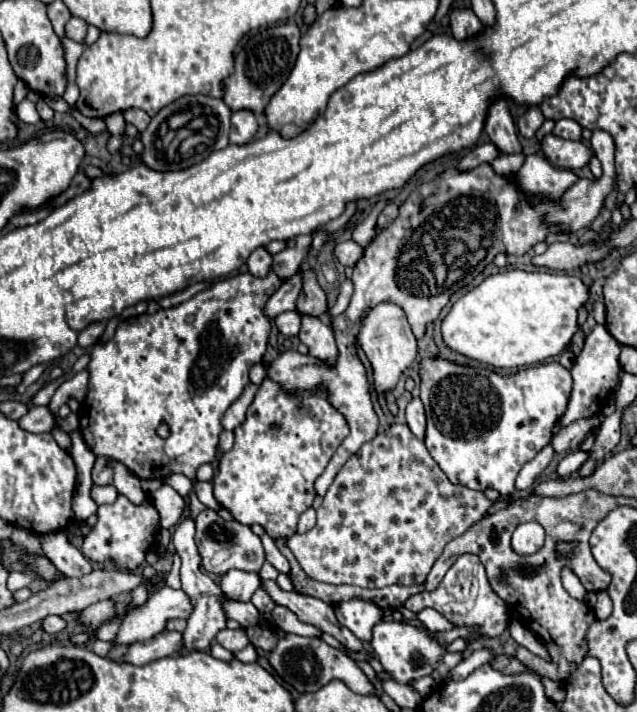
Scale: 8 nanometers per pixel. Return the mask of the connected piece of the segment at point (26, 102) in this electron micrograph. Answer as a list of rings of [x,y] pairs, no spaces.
[[[31,90],[31,92],[23,98],[23,102],[17,106],[17,118],[19,118],[21,122],[27,122],[27,124],[37,124],[37,122],[41,122],[39,114],[37,114],[37,108],[35,108],[39,100],[41,100],[41,96]]]

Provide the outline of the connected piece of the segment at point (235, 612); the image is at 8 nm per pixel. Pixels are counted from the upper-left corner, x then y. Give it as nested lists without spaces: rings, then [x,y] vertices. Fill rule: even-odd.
[[[223,600],[223,610],[227,618],[237,620],[243,628],[255,626],[259,622],[259,612],[251,602],[233,602],[233,600]]]

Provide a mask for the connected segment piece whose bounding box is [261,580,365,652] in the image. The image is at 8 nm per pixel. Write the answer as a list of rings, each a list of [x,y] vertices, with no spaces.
[[[261,580],[261,588],[271,596],[271,600],[277,606],[285,606],[289,608],[293,614],[297,614],[297,618],[305,624],[313,624],[317,628],[321,628],[325,634],[335,636],[341,644],[345,644],[349,650],[361,652],[365,650],[361,640],[353,636],[351,630],[347,630],[345,626],[341,626],[335,618],[333,606],[317,600],[317,598],[309,598],[303,594],[295,594],[295,592],[285,592],[281,590],[275,580]]]

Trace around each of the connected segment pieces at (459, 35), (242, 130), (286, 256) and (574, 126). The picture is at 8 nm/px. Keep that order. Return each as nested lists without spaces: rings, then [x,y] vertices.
[[[453,8],[449,18],[451,18],[453,36],[455,36],[457,40],[469,38],[469,36],[481,32],[481,28],[483,28],[481,20],[477,18],[477,14],[473,14],[471,8]]]
[[[239,110],[231,116],[231,144],[245,144],[251,142],[257,132],[257,120],[251,112]]]
[[[313,232],[305,234],[305,236],[297,236],[295,242],[293,242],[293,246],[289,246],[283,252],[279,252],[279,254],[273,256],[273,272],[283,282],[297,274],[299,264],[305,260],[305,256],[309,256],[311,242],[313,242]]]
[[[561,118],[553,128],[553,134],[561,136],[565,140],[581,140],[581,132],[583,132],[583,128],[571,118]]]

